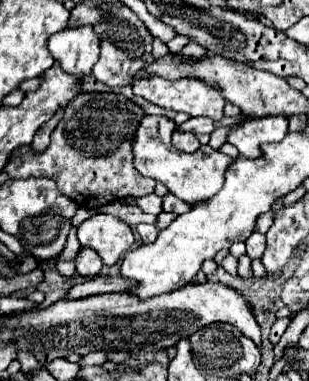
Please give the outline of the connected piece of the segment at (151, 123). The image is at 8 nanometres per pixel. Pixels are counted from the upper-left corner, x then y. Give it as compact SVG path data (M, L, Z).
M145 115L137 129L137 137L133 145L135 169L139 169L139 173L145 177L163 183L175 197L179 197L189 205L197 205L201 201L211 199L223 187L225 171L235 159L219 153L219 150L211 148L208 144L200 146L193 155L180 152L171 145L173 131L175 131L173 119L161 115Z

